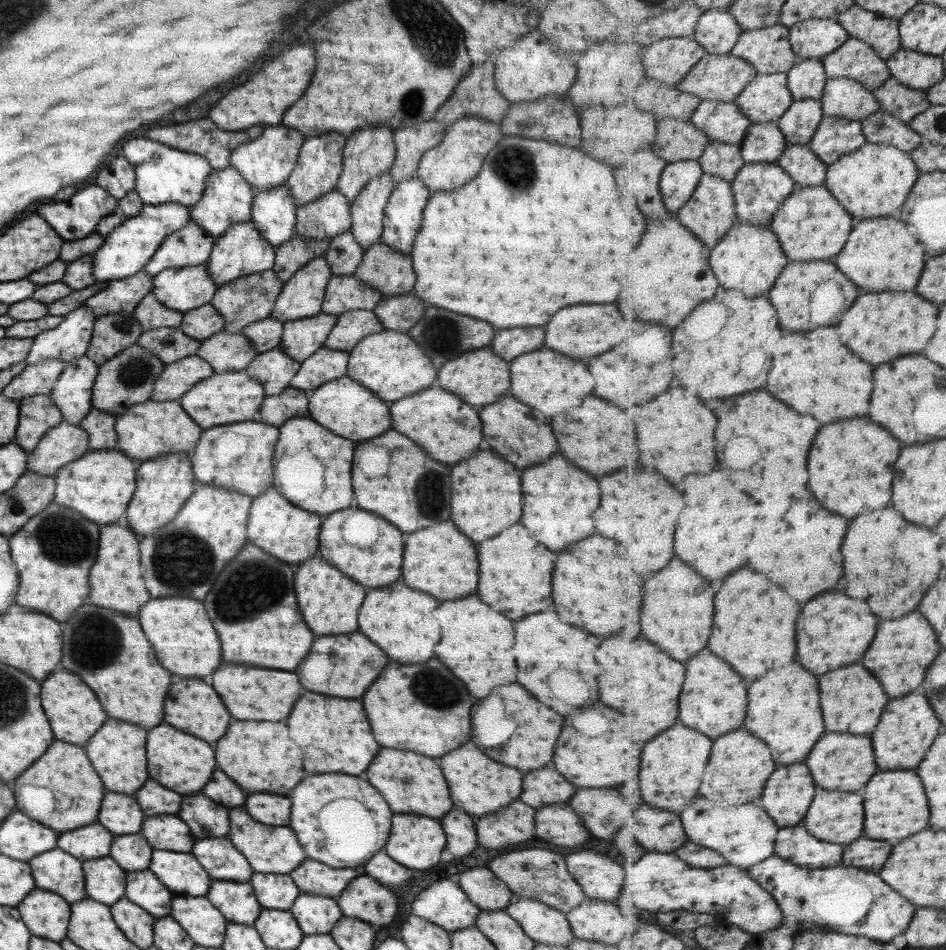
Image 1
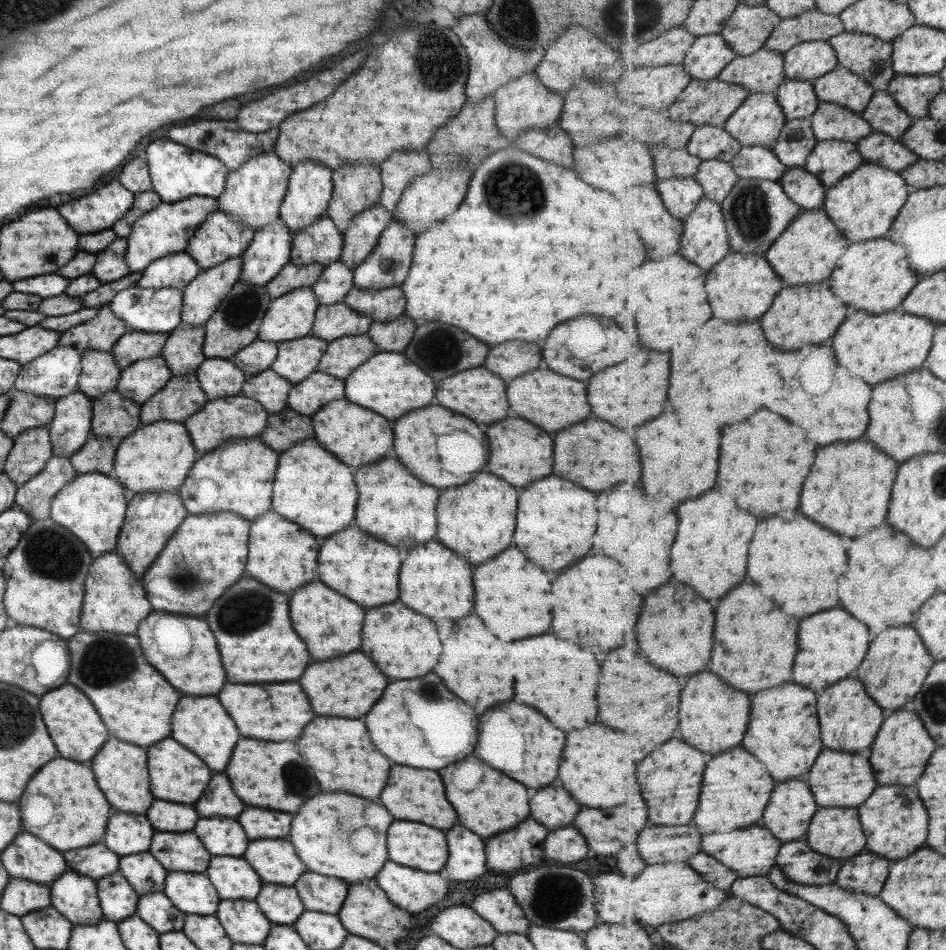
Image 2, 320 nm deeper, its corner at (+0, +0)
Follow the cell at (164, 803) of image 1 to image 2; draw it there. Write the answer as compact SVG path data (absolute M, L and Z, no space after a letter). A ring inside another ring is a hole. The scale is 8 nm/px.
M155 799L145 816L155 832L192 832L197 822L197 814L193 808Z

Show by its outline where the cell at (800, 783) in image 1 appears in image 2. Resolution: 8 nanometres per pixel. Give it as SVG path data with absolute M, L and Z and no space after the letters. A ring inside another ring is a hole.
M791 780L775 790L759 826L767 826L782 843L799 840L807 834L817 808L811 788L801 780Z

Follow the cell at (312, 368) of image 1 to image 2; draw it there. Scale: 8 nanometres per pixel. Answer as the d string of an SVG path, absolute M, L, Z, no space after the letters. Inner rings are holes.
M315 372L291 387L286 406L293 412L311 417L327 403L343 398L344 385L341 379Z

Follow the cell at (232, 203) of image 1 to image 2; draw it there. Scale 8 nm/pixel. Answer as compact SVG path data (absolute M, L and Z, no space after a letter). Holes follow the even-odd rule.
M216 208L192 234L183 250L200 269L211 268L224 260L235 258L247 248L254 230L231 220L222 210Z

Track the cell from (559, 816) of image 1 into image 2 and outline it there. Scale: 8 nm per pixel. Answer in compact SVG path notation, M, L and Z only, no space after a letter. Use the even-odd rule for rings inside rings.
M572 825L558 828L547 833L544 840L544 858L549 862L555 860L557 864L563 862L577 862L591 856L585 839Z

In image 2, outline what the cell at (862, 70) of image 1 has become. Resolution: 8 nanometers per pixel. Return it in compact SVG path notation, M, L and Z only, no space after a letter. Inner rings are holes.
M841 65L816 78L814 87L822 102L833 101L857 113L862 113L867 108L877 91L862 75L855 74Z

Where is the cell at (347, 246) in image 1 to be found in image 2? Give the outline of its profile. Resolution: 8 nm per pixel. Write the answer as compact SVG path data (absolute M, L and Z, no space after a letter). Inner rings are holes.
M338 260L324 267L319 278L310 286L318 306L329 306L342 302L345 295L354 287L352 270Z

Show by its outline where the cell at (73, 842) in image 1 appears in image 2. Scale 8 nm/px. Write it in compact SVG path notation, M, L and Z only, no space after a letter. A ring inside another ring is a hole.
M102 842L63 852L62 856L69 870L93 881L118 872L120 857L112 854Z

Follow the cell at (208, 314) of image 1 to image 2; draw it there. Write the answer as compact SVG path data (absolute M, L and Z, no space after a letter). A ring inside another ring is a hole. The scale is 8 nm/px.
M177 325L168 332L160 356L171 377L192 375L206 359L202 353L203 325L197 328Z

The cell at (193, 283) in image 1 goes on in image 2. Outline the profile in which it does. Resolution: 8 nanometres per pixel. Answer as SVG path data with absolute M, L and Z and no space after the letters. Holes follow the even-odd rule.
M137 285L119 290L109 300L109 310L125 323L126 330L163 334L180 324L181 290L176 288L139 288Z

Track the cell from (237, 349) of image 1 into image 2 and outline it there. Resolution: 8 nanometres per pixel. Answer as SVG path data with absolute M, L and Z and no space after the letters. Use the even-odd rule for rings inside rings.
M207 358L197 369L195 379L205 394L205 401L211 402L240 395L246 377L233 366L231 359Z

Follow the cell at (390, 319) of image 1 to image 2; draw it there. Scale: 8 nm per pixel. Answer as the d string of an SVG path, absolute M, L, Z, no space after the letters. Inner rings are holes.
M402 314L393 322L373 321L366 332L375 350L381 352L403 353L409 341L413 338L417 324L408 316Z

